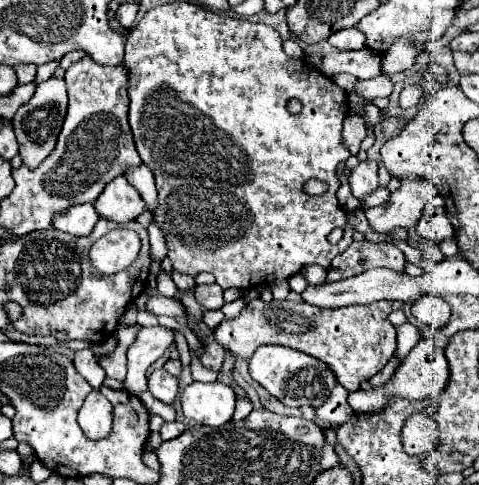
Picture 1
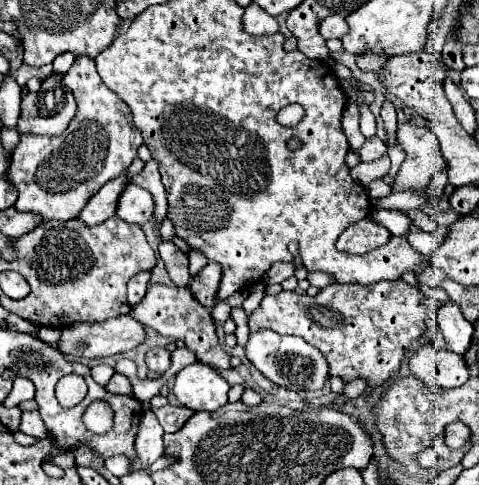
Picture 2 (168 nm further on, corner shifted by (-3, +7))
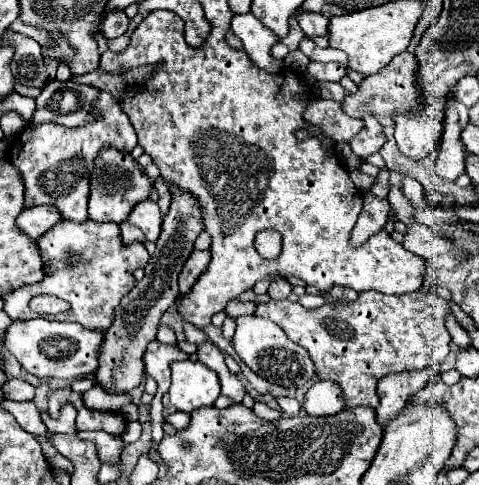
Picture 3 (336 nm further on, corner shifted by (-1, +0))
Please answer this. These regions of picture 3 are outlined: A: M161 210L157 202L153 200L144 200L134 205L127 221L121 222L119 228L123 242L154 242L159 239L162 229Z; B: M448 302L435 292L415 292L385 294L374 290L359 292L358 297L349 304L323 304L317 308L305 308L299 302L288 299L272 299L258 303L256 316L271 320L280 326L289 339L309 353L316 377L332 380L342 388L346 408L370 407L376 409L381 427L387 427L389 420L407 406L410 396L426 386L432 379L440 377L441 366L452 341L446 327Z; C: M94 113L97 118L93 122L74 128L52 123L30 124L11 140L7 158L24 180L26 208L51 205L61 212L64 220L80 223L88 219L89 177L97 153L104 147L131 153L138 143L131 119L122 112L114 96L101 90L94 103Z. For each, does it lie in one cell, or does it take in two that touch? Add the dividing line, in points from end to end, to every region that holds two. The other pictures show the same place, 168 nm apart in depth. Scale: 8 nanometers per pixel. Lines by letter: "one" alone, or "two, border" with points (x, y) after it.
A: two, border (127, 221), (135, 225), (147, 240)
B: two, border (439, 363), (429, 363), (424, 368), (393, 372), (383, 376), (376, 384), (376, 409)
C: one

